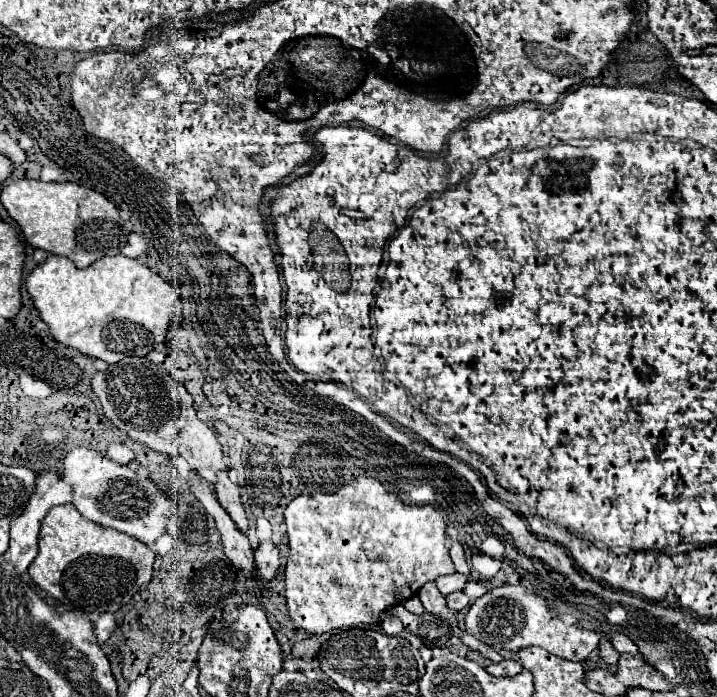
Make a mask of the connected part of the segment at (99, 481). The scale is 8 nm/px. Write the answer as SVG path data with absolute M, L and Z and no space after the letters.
M72 448L62 460L60 476L72 486L72 504L84 518L124 532L146 546L152 546L166 532L166 524L176 510L176 500L166 498L150 478L142 478L128 466L116 464L90 448Z

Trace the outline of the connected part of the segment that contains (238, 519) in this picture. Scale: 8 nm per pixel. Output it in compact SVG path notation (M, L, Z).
M220 472L216 482L214 482L214 488L216 488L216 498L218 502L226 508L226 512L232 516L232 520L236 522L236 526L246 532L248 530L248 518L244 514L244 508L240 504L240 488L236 484L230 482L228 474L226 472Z

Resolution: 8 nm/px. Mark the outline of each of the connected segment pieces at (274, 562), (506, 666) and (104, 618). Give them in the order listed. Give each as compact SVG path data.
M272 542L260 544L254 550L254 562L256 562L256 578L262 582L270 582L280 566L278 548Z
M500 660L498 664L490 664L486 670L492 676L514 676L522 670L522 664L518 660Z
M112 612L100 614L98 622L94 622L94 632L96 632L98 642L100 642L100 644L106 642L106 640L110 638L110 634L114 632L114 628L116 628L116 618L114 618L114 614L112 614Z

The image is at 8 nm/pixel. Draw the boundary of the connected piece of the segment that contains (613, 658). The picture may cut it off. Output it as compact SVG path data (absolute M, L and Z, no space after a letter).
M602 638L602 640L600 640L598 654L600 654L600 658L602 658L606 664L610 664L610 666L614 666L614 664L618 662L618 658L620 658L620 654L610 646L610 640L608 640L608 638Z

